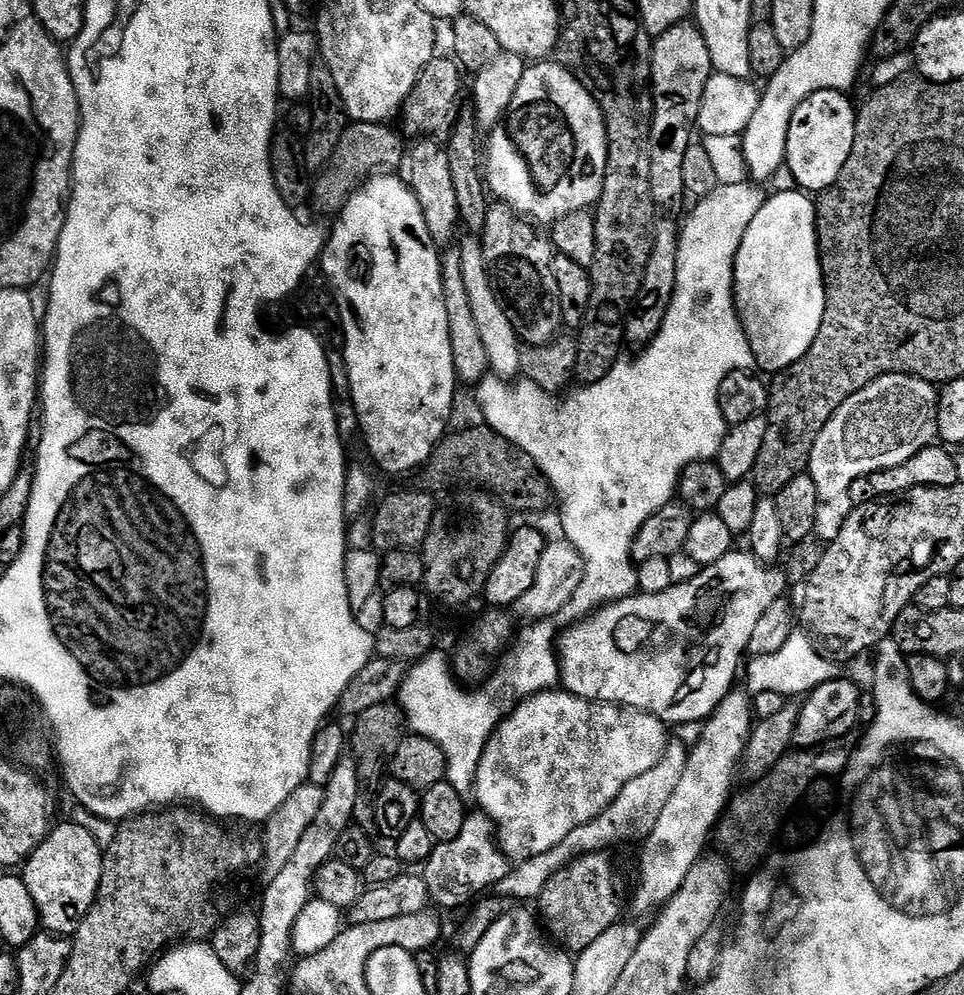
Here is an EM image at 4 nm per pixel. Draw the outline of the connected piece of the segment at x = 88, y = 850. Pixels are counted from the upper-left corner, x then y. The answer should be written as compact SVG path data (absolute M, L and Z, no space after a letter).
M57 823L48 833L48 837L32 851L22 868L22 879L26 882L26 890L30 890L30 898L34 898L34 906L40 915L41 925L47 931L65 938L75 933L76 926L86 918L86 914L96 901L96 895L102 882L105 849L96 841L94 834L80 824Z

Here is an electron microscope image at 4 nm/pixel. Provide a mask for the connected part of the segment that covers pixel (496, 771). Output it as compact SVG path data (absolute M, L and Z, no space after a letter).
M540 690L517 704L509 716L500 720L488 740L474 785L476 800L484 807L483 815L498 829L499 847L521 862L558 846L576 827L598 818L628 782L659 762L670 736L664 733L666 725L649 712L598 704L563 690Z

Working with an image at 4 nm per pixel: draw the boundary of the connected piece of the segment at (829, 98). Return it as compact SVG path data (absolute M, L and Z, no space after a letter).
M820 92L806 98L793 114L789 124L787 171L792 171L792 176L809 193L814 188L822 188L829 184L836 176L840 164L845 163L850 147L856 141L857 109L847 100L844 92Z

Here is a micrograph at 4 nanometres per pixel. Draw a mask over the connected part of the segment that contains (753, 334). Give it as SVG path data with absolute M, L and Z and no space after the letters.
M807 195L769 199L750 222L738 250L735 267L735 300L741 326L749 340L755 367L764 372L784 374L793 369L810 350L826 314L828 289L824 287L824 267L820 264L818 208Z

